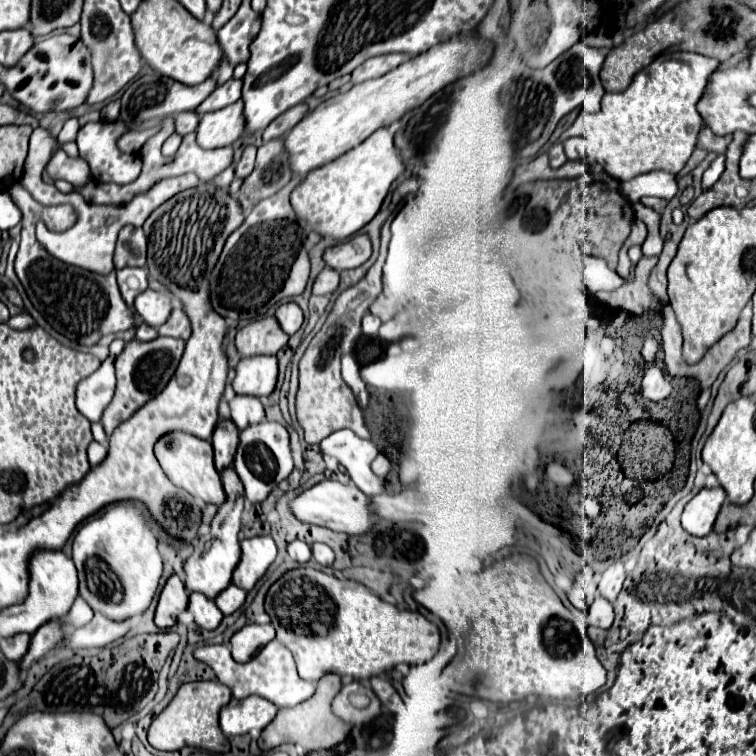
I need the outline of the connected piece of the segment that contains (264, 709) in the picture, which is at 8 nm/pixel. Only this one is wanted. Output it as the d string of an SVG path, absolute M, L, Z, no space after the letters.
M248 696L244 700L232 698L220 712L220 728L226 736L242 736L254 728L266 728L276 712L278 708L260 696Z

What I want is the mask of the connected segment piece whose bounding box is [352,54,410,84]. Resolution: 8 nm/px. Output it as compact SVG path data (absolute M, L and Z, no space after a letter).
M384 54L384 56L374 56L368 58L364 64L360 64L360 68L356 68L356 72L352 72L352 82L366 82L378 76L384 76L390 68L398 68L400 64L408 62L410 56L408 54Z

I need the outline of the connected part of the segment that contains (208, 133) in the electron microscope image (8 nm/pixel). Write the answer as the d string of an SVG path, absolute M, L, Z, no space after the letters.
M242 102L230 104L228 108L208 112L200 118L196 128L196 140L200 148L214 150L234 144L244 132L244 116L242 116Z

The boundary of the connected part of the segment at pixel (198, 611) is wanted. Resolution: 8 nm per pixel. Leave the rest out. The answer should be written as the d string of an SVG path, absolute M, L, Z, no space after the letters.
M192 592L190 594L190 602L188 602L188 610L194 614L194 620L200 628L206 630L214 630L218 628L218 624L222 622L224 614L216 608L214 600L210 600L208 596L200 594L200 592Z

